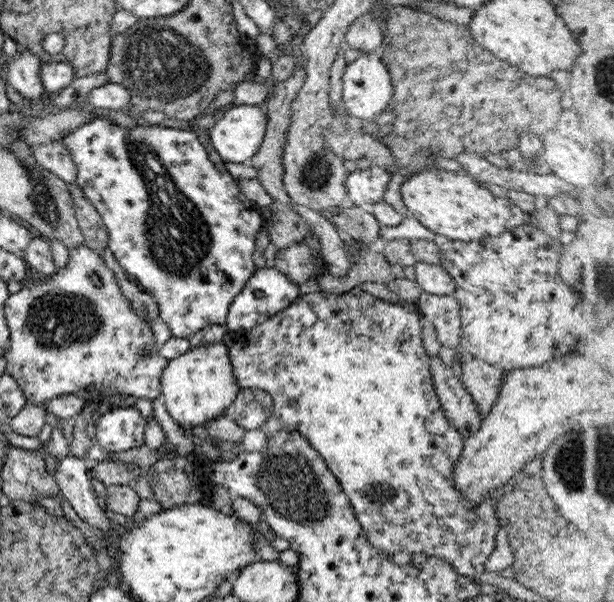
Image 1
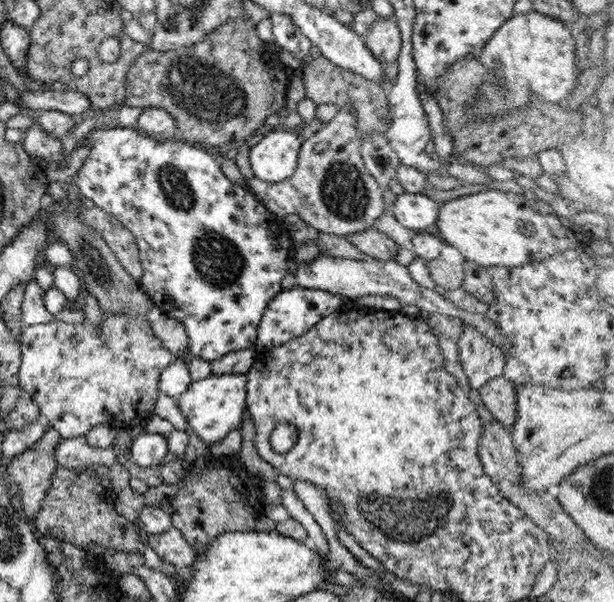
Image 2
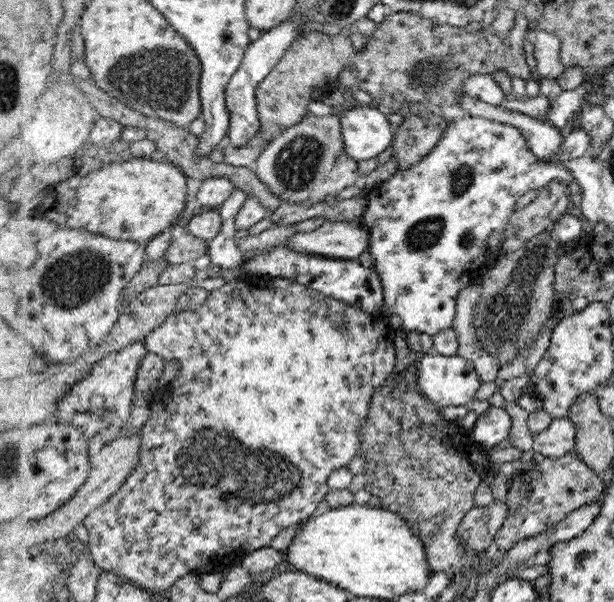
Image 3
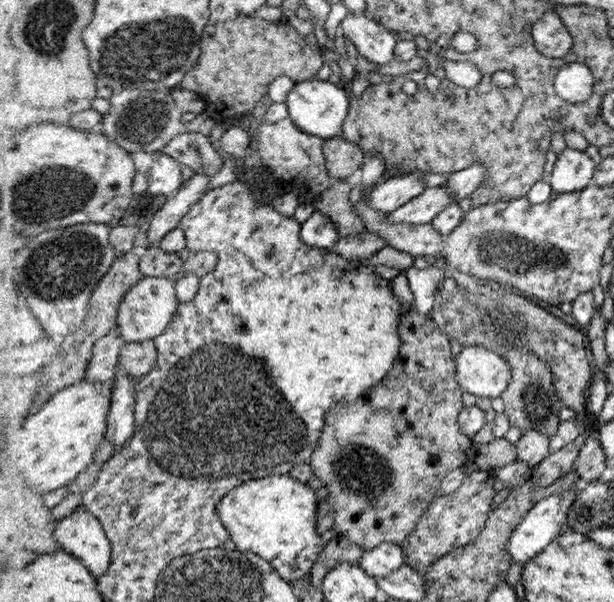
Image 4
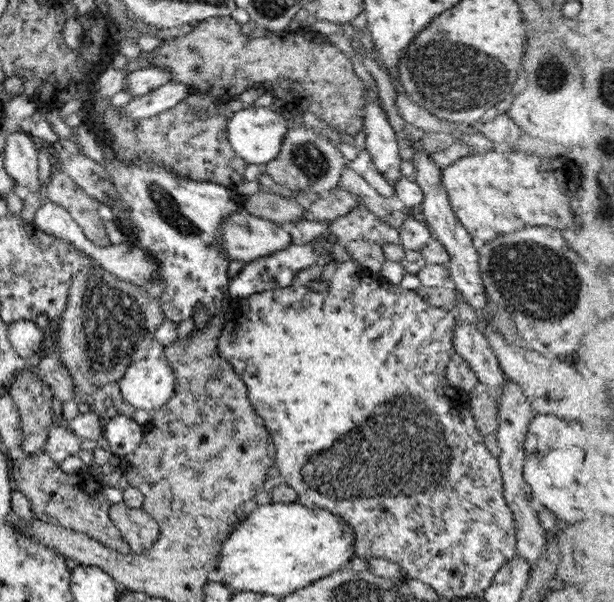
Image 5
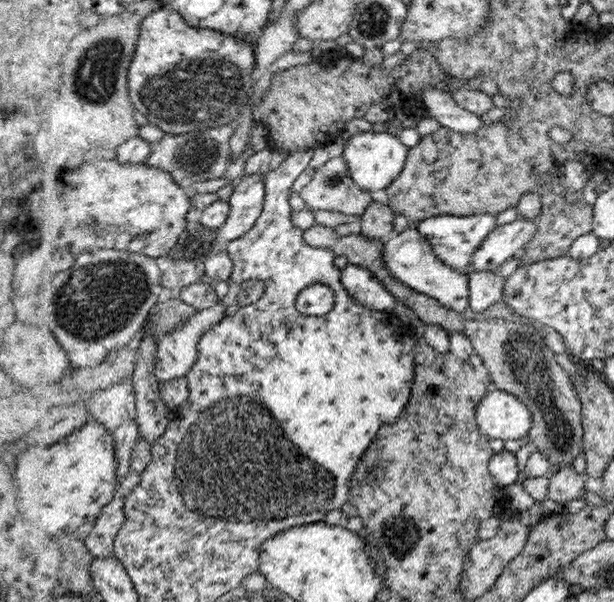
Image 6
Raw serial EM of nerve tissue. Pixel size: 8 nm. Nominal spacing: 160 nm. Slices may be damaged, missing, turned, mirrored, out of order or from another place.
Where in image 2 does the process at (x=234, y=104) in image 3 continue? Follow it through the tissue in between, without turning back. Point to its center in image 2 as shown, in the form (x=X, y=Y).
(x=337, y=42)

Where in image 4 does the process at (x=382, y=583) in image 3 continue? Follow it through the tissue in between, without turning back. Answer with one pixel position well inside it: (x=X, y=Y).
(x=276, y=517)

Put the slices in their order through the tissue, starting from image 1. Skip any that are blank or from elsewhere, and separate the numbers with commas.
1, 2, 3, 5, 6, 4

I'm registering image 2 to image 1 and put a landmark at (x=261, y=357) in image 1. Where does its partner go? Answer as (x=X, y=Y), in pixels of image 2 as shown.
(x=291, y=382)

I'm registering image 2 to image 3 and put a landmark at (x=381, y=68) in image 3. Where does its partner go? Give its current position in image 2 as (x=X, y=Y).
(x=263, y=93)

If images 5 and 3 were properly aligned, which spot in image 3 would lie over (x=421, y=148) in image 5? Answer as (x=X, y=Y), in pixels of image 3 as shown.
(x=192, y=148)

